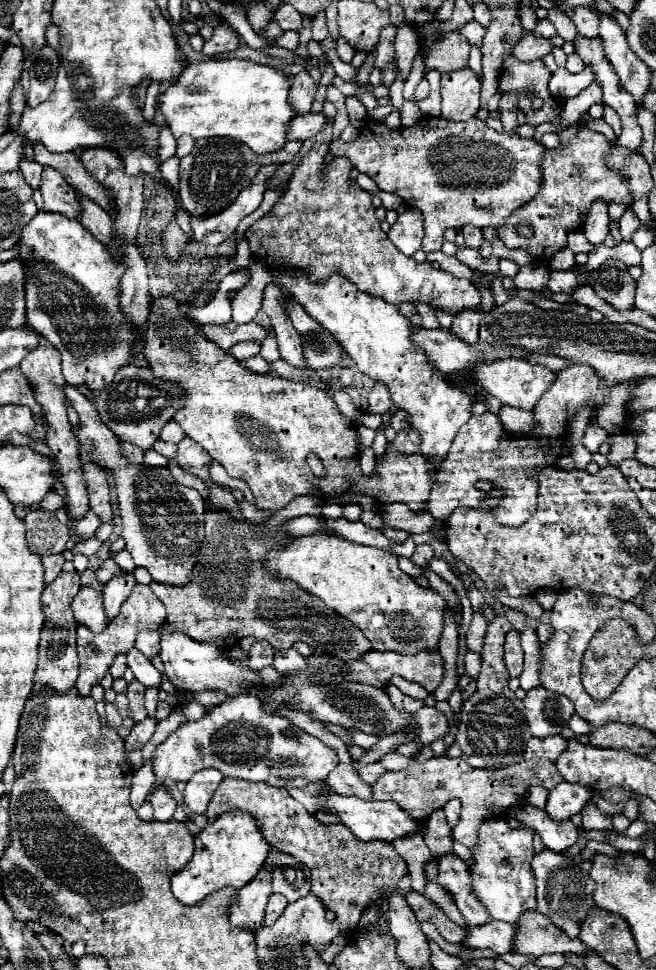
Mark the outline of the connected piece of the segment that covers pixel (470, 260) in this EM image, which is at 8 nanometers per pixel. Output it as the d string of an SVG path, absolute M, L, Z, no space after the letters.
M459 247L457 253L455 253L455 257L457 257L461 263L465 263L465 265L469 265L471 269L477 269L477 271L489 271L489 273L493 273L493 275L495 275L495 271L499 271L499 259L495 257L495 267L485 267L485 263L483 263L483 259L479 257L479 251L477 251L477 249Z

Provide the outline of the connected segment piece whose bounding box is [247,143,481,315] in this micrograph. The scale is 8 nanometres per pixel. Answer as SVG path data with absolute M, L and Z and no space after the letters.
M327 143L315 145L295 167L287 193L267 215L247 229L253 257L265 261L269 267L273 263L273 267L289 265L305 269L313 279L325 279L333 271L339 271L351 279L359 291L383 297L393 305L403 301L423 301L449 315L457 315L465 309L481 309L481 291L469 279L457 279L427 261L417 263L389 241L375 217L371 193L351 181L353 165L349 159L337 157L325 165L323 159L327 151Z

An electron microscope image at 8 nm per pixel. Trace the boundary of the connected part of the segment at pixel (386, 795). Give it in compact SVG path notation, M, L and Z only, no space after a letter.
M433 755L427 761L411 759L407 769L401 771L385 771L377 783L371 785L373 799L377 801L395 801L403 811L409 811L413 819L423 821L435 809L441 809L447 801L459 799L463 803L461 821L453 828L453 837L459 843L473 847L477 845L477 827L487 817L499 817L505 809L517 807L525 801L525 793L531 785L541 785L545 789L553 789L559 785L563 777L555 769L553 761L541 759L533 767L501 767L501 769L475 769L469 767L463 759L449 759L449 755Z

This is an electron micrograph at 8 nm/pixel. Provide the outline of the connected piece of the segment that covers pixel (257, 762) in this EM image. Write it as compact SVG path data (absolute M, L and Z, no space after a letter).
M231 695L223 703L211 707L199 721L181 723L177 731L173 731L155 751L153 755L153 771L159 779L183 781L187 783L195 771L215 767L227 777L245 779L245 781L267 781L273 787L305 787L307 783L321 783L337 765L337 751L333 747L325 747L317 737L297 731L287 719L279 715L269 715L261 707L261 699L255 695Z

